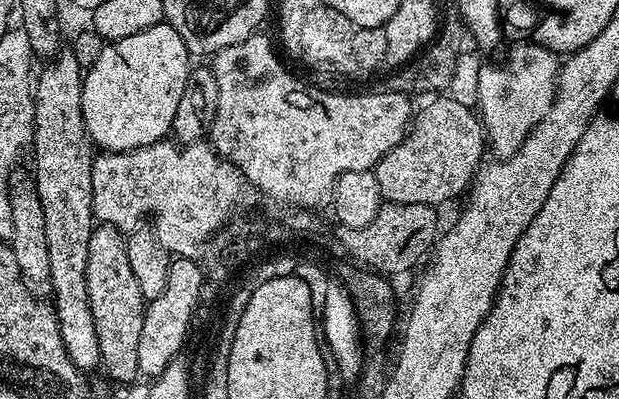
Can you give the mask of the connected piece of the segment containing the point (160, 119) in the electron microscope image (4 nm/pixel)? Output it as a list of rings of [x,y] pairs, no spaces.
[[[167,23],[146,27],[146,31],[138,31],[138,35],[127,39],[107,42],[102,55],[98,55],[98,63],[84,73],[82,87],[82,115],[93,146],[109,153],[125,153],[165,140],[174,123],[174,111],[178,111],[178,99],[182,99],[182,87],[186,87],[188,60],[190,54],[186,43],[182,43],[182,35]]]

